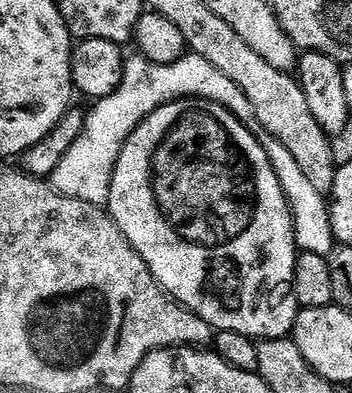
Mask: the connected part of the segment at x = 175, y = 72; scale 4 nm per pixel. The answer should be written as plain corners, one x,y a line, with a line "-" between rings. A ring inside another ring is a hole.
187,52
176,63
157,65
147,61
141,55
125,62
122,70
122,82
112,95
99,97
93,102
94,110
86,113
84,131
76,143
72,143
72,151
60,159
60,167
56,167
52,184
58,193
68,195
72,199
80,199
84,203
92,203
99,207
105,206
110,200
110,184
118,156
126,146
126,140
136,131
136,127
152,111
169,101
176,101
183,97
202,97
205,101
215,101
223,105
264,147
272,167
276,171
276,179
280,179
280,187
290,205
290,214
294,217
294,241
299,250
312,255
329,258
330,252
336,248
334,232
330,223
330,206
327,198
300,171
300,163
292,159
292,151
276,139
276,135
268,135
264,131
264,123
256,119
256,111
252,103
248,103
248,95
224,71
216,71
208,59
200,59
200,55

